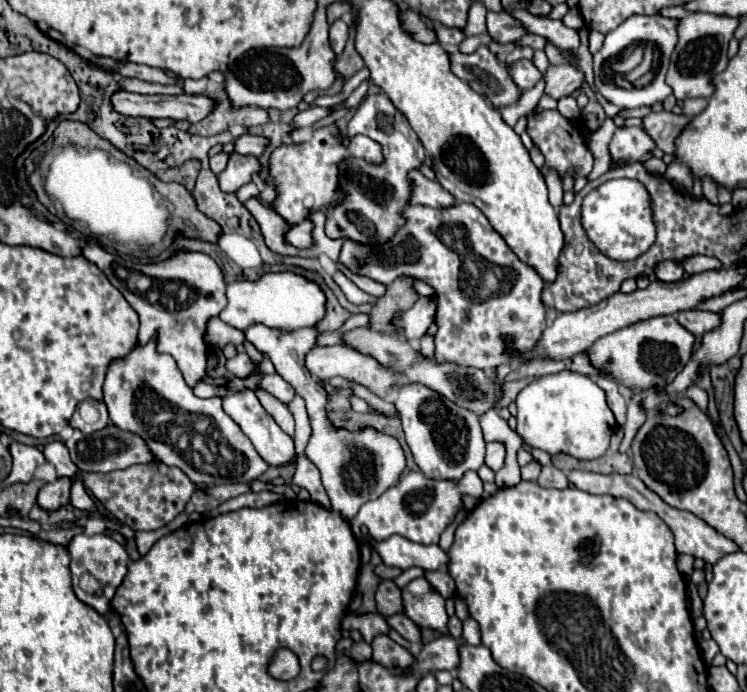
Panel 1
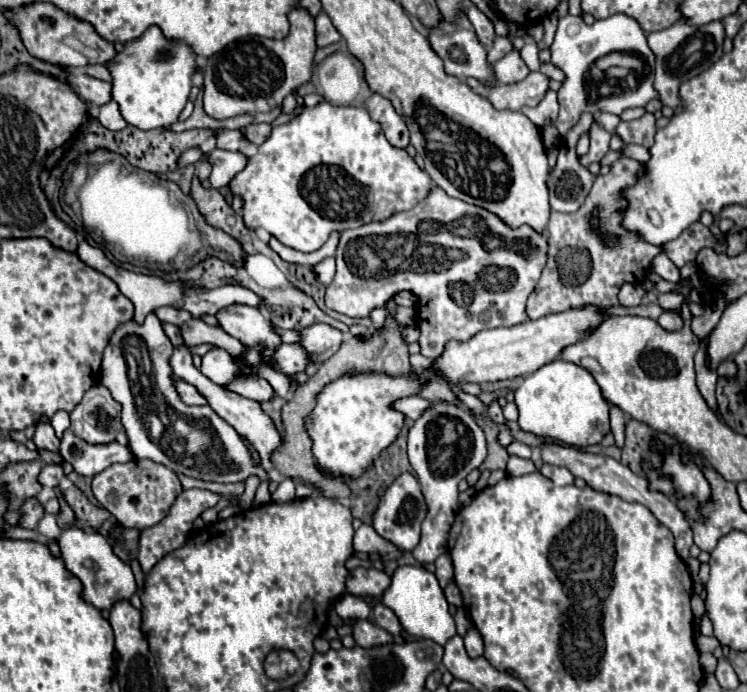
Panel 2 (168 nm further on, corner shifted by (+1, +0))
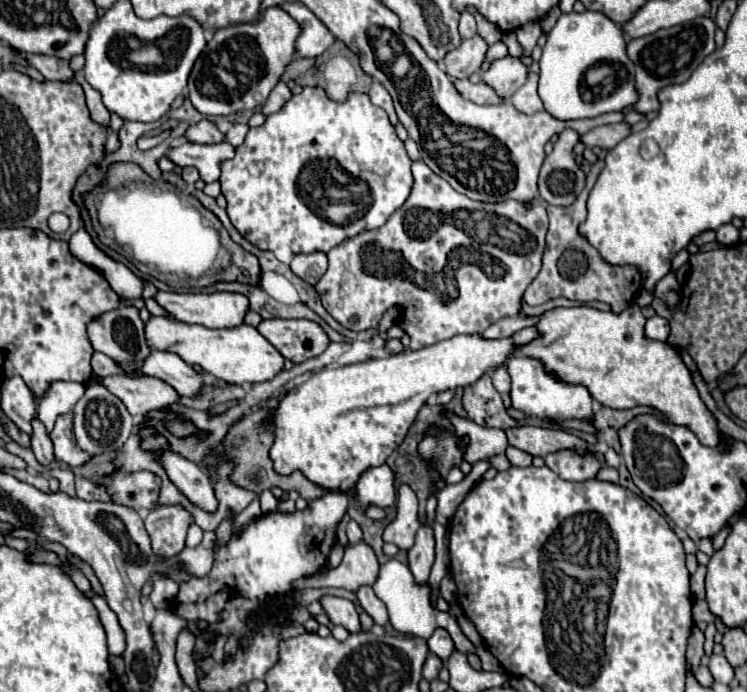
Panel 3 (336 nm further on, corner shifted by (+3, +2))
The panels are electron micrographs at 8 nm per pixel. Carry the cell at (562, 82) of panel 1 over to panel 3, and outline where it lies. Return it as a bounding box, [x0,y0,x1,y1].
[454,80,502,104]

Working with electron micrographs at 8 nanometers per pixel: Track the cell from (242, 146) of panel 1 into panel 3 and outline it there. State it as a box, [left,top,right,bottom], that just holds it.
[184,120,226,144]

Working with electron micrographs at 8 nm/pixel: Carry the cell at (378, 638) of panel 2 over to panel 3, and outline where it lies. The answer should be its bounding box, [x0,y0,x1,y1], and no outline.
[320,596,362,632]

